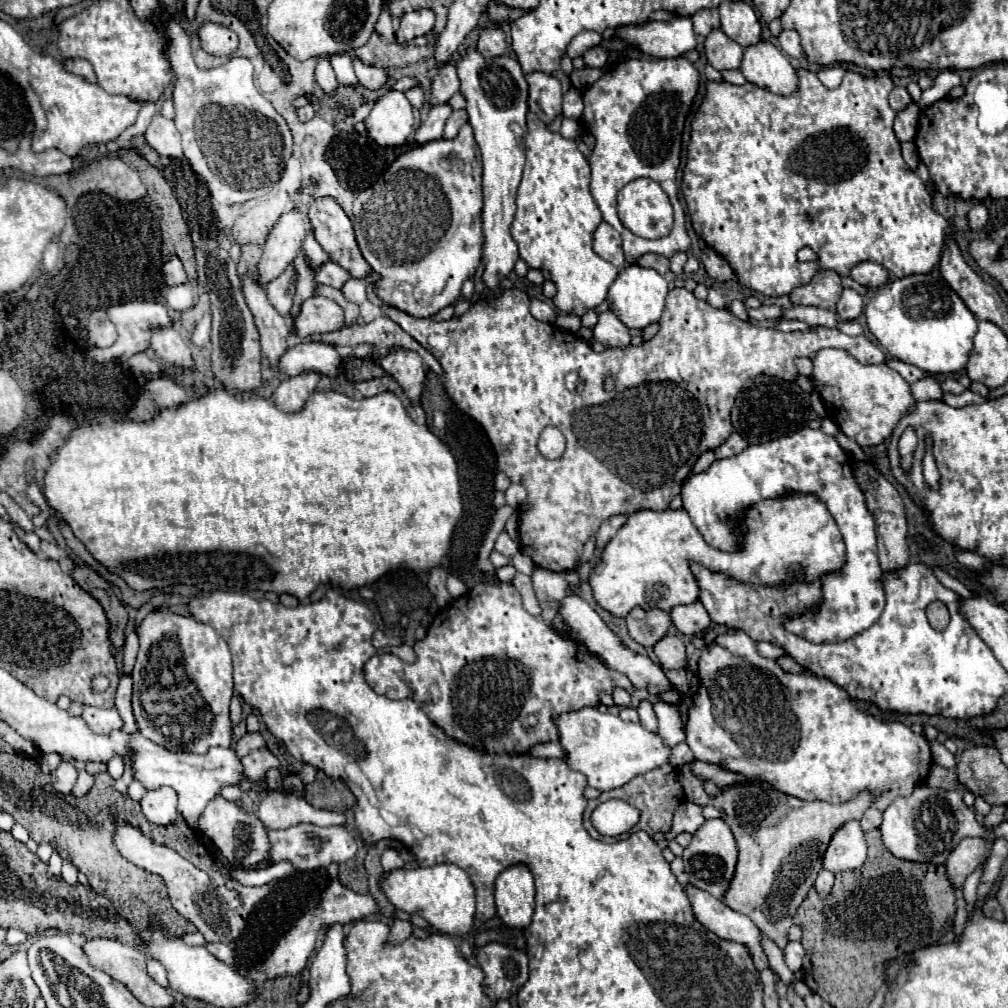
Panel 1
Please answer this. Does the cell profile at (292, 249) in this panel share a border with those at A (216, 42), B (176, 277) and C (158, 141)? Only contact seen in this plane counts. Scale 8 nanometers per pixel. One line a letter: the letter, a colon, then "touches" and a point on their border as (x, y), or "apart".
A: apart
B: apart
C: apart

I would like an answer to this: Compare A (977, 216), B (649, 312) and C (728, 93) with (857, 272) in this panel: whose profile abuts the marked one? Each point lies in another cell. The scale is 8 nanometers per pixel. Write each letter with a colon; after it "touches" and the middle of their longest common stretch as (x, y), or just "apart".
A: apart
B: apart
C: touches (871, 261)

